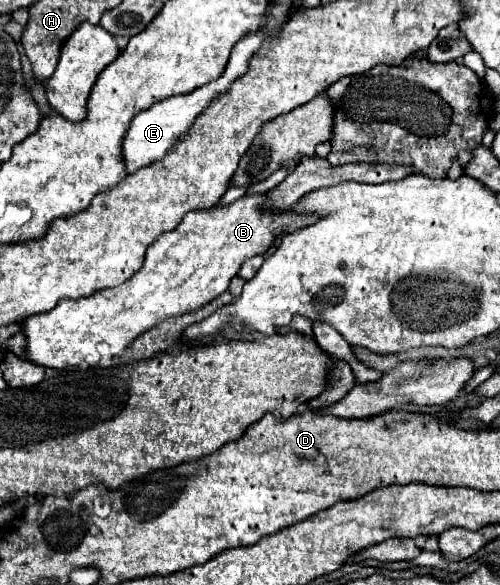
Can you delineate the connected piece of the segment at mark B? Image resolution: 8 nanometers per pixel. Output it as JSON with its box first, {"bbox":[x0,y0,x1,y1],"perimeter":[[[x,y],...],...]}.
{"bbox":[23,196,317,368],"perimeter":[[[243,196],[237,202],[223,208],[213,206],[209,210],[189,212],[179,224],[179,228],[165,232],[163,236],[159,236],[159,240],[155,240],[155,244],[151,244],[143,268],[139,268],[125,284],[119,284],[115,288],[105,288],[103,292],[95,292],[95,296],[87,296],[83,300],[61,300],[51,312],[29,316],[23,322],[25,336],[27,336],[27,358],[45,368],[67,368],[67,366],[79,366],[83,362],[87,366],[97,366],[105,356],[117,358],[125,354],[131,342],[143,332],[159,326],[167,318],[177,318],[187,312],[195,312],[201,306],[209,304],[219,294],[223,294],[231,278],[237,276],[241,264],[247,258],[263,254],[273,244],[275,234],[293,232],[295,228],[303,228],[317,220],[313,214],[293,216],[291,208],[287,208],[283,214],[267,216],[259,212],[261,204],[263,204],[263,196],[253,196],[253,198]]]}

